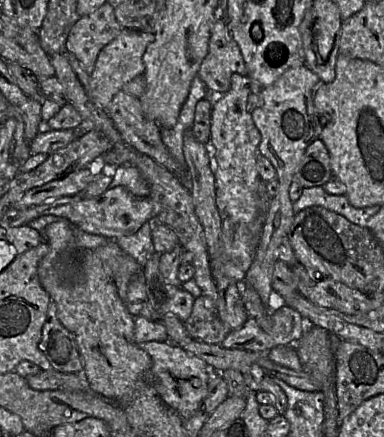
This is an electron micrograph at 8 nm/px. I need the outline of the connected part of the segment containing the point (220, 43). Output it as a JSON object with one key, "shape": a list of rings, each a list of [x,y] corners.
{"shape":[[[216,19],[211,27],[208,54],[198,69],[197,77],[211,94],[219,96],[229,90],[231,76],[235,73],[247,75],[240,48],[229,34],[224,19]]]}

